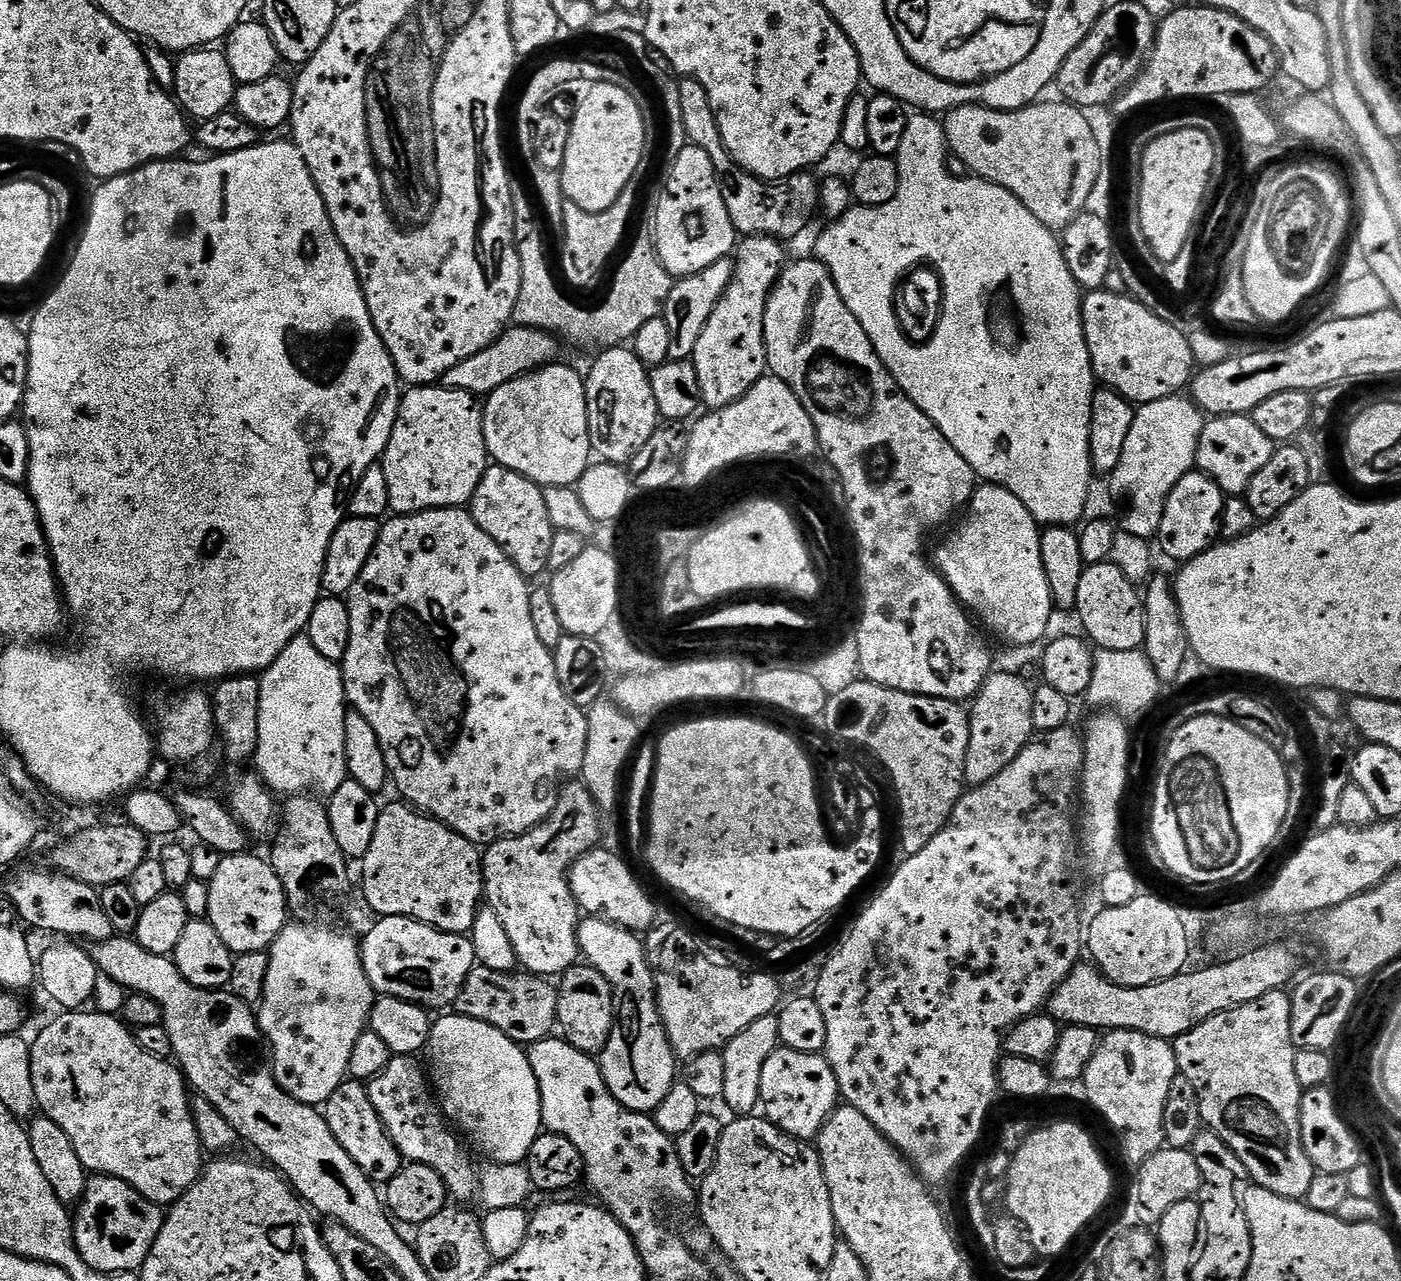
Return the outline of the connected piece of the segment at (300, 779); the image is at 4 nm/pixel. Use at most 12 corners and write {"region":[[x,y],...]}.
{"region":[[307,634],[259,677],[255,771],[327,798],[348,779],[341,665]]}

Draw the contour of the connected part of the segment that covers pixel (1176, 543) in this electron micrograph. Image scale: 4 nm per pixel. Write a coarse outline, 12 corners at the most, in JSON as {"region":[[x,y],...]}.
{"region":[[1187,472],[1166,498],[1158,533],[1175,562],[1220,535],[1223,490]]}

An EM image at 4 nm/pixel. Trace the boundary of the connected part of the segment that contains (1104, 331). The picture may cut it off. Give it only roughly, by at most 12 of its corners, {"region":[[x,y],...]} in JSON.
{"region":[[1118,292],[1082,300],[1092,373],[1133,406],[1183,393],[1188,337]]}

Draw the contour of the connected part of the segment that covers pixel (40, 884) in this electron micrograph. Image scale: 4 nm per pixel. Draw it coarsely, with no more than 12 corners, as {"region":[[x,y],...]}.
{"region":[[28,868],[6,896],[29,929],[103,944],[100,893]]}

